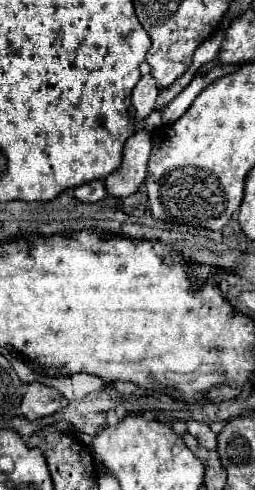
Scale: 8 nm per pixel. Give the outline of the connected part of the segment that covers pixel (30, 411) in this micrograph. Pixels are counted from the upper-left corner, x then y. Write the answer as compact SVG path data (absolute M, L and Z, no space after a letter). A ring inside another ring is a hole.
M30 383L28 385L28 391L26 391L26 397L22 399L22 415L28 419L28 421L34 421L34 419L42 419L42 417L48 417L48 415L54 415L60 411L60 393L52 387L46 387L42 383Z

